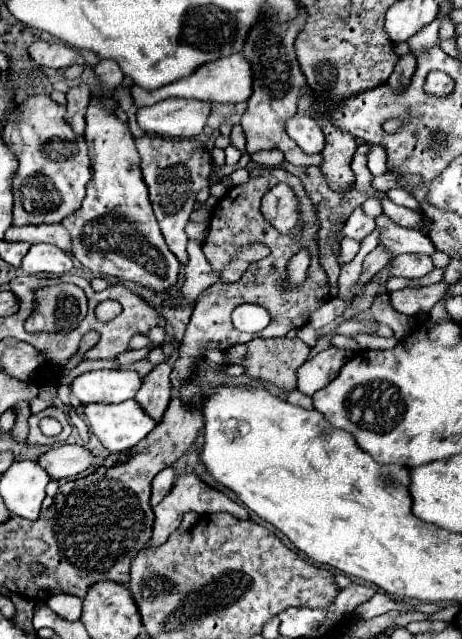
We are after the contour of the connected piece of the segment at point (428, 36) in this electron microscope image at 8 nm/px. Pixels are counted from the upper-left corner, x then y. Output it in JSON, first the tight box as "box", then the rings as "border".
{"box":[408,19,440,53],"border":[[[440,19],[432,21],[428,27],[424,27],[424,31],[418,31],[412,39],[408,39],[410,45],[410,53],[418,53],[426,47],[433,47],[437,42],[437,32],[440,29]]]}

